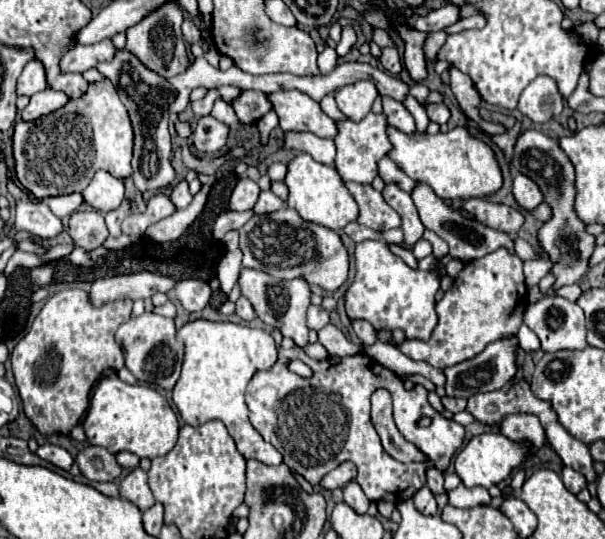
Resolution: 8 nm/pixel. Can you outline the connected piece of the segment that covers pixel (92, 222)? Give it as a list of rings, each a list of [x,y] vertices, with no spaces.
[[[78,209],[68,219],[68,233],[72,241],[84,251],[92,251],[100,247],[108,237],[108,227],[104,223],[104,215],[94,209]]]

